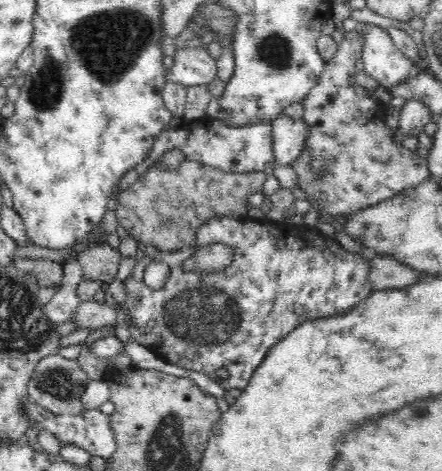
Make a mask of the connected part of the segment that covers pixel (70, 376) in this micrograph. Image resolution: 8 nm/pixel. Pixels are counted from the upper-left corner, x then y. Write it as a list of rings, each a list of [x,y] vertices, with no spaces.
[[[54,351],[38,360],[27,383],[27,395],[32,401],[52,412],[56,412],[56,414],[62,412],[80,414],[82,411],[79,399],[89,380],[86,372],[78,364],[77,359],[67,359],[60,355],[58,351]]]

